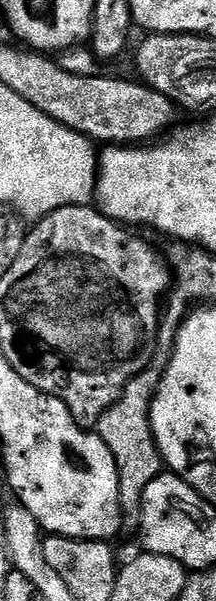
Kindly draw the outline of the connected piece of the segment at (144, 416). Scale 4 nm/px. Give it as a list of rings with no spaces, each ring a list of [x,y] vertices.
[[[158,371],[136,375],[124,387],[120,400],[112,407],[108,407],[108,411],[104,411],[104,415],[98,418],[96,426],[98,437],[104,439],[108,451],[112,451],[112,459],[116,459],[120,479],[122,523],[127,530],[139,528],[144,491],[148,483],[152,483],[152,479],[156,479],[164,469],[164,462],[158,444],[154,441],[150,422],[150,400],[154,397],[161,378],[161,372]]]

